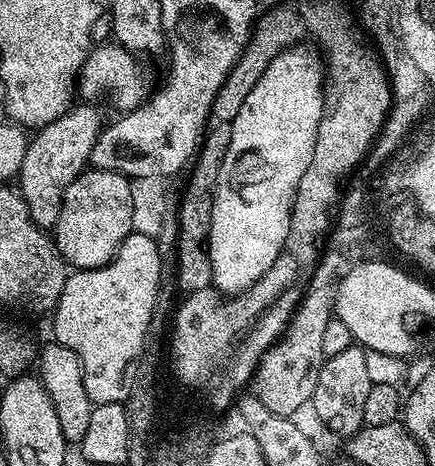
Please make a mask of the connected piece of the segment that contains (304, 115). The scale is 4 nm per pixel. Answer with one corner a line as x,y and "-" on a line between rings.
295,45
288,46
286,50
281,51
279,55
270,61
265,73
262,73
261,79
257,85
253,86
249,97
246,98
240,113
231,125
231,136
229,137
229,149
225,153
225,161
221,161
221,169
217,173
215,182
215,191
211,195
212,221
209,225
207,239
207,257
211,262
212,279
211,282
224,296
232,297
242,295
251,289
252,285
257,282
263,275
267,274
270,267
275,264
280,256
284,254
289,237
291,208
294,205
294,197
298,193
298,182
305,174
308,168
310,158
313,157
315,150
315,138
318,135
318,129
324,121
324,92
325,92
325,67
311,51
298,51

